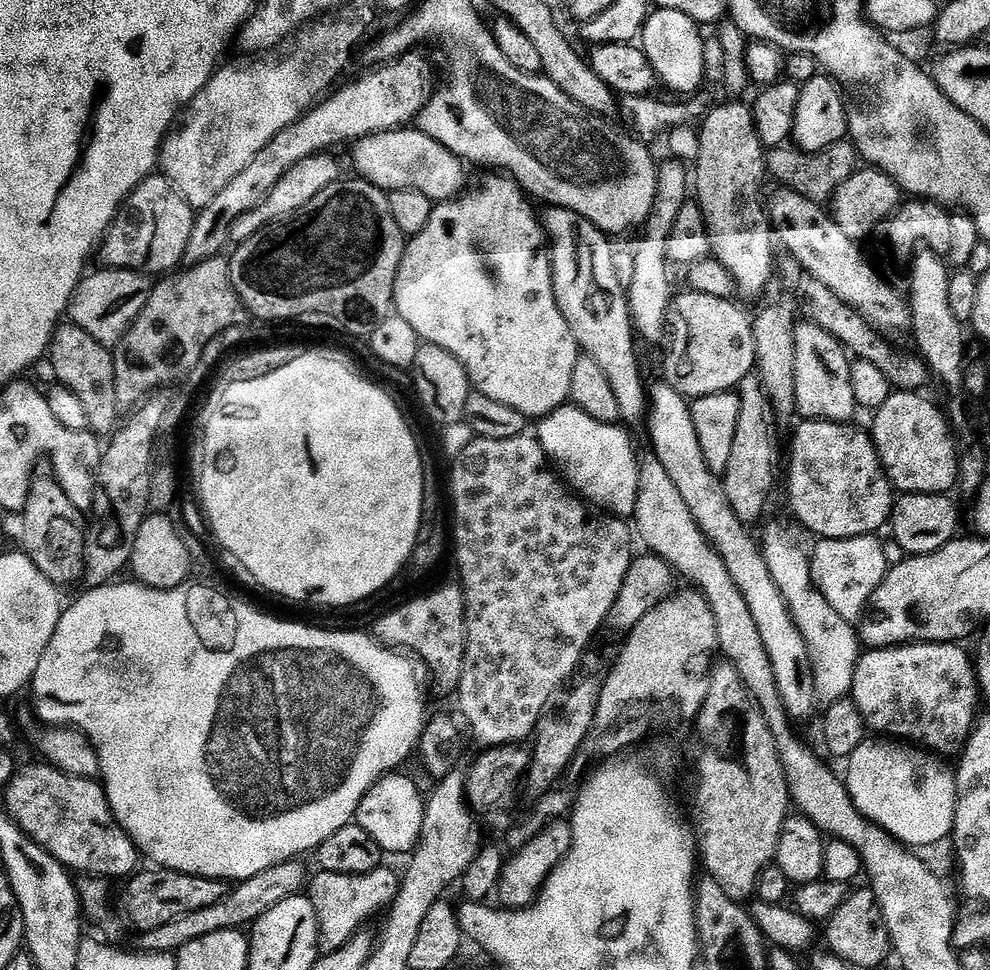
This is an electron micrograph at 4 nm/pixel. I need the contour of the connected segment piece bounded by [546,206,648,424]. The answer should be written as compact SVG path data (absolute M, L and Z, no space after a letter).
M569 208L547 209L546 228L551 239L564 253L552 270L555 300L563 312L577 344L595 358L610 380L618 401L619 419L634 424L648 416L648 392L642 380L636 354L636 332L631 322L626 282L620 276L609 235Z

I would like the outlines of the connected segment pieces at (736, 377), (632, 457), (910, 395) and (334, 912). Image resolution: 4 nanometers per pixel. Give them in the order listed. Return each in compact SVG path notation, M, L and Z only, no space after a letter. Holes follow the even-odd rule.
M686 290L671 297L668 306L668 322L666 325L668 344L668 357L664 360L664 372L667 383L677 388L685 398L712 395L715 392L733 391L747 375L754 372L757 367L755 334L753 330L753 317L748 316L736 305L735 299L715 297Z
M561 406L543 417L539 424L538 439L544 453L579 495L613 516L628 518L633 515L639 498L635 478L638 457L631 448L632 440L628 437L627 427L616 422L596 420L589 412L575 406Z
M896 390L886 402L875 409L870 427L876 453L892 482L893 489L901 493L938 492L955 489L960 475L960 456L956 452L956 440L952 437L953 425L947 415L932 400L920 396L916 390ZM901 488L901 489L900 489Z
M380 862L365 872L331 872L320 870L312 880L316 913L320 918L320 936L325 949L340 948L365 927L371 916L376 916L395 900L400 889L401 873Z

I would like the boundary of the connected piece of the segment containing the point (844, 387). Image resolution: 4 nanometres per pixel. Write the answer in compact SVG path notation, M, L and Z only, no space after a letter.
M799 321L795 330L795 360L792 367L797 374L794 384L794 398L803 419L830 420L836 423L849 423L855 412L858 412L854 394L852 365L849 353L840 341L824 330L817 321Z

